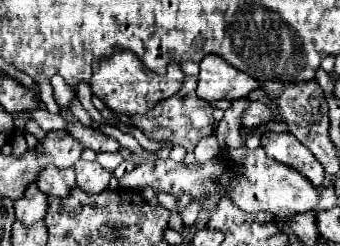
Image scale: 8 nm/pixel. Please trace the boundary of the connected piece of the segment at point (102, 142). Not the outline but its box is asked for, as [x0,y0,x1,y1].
[61,109,121,153]

